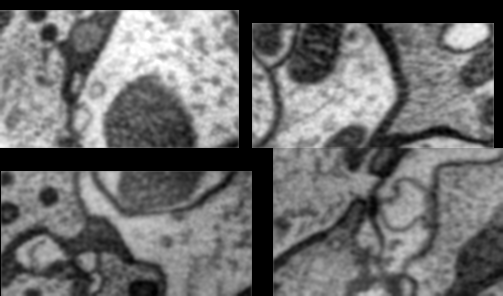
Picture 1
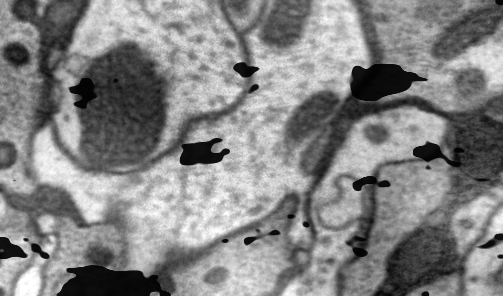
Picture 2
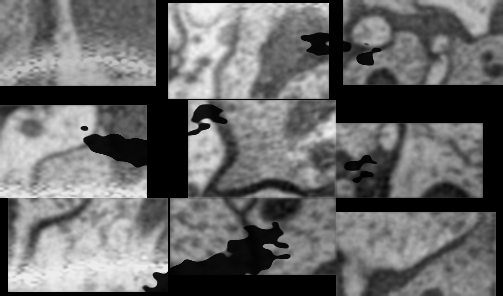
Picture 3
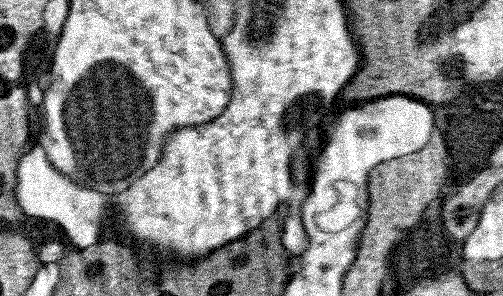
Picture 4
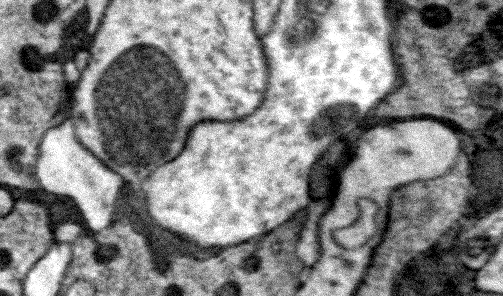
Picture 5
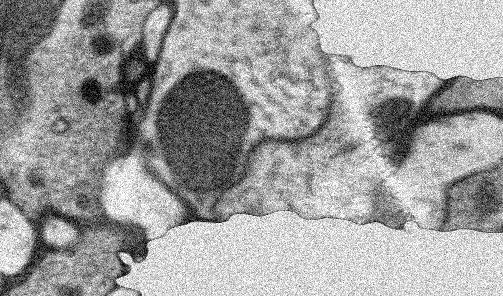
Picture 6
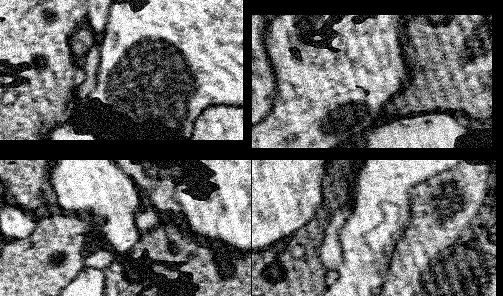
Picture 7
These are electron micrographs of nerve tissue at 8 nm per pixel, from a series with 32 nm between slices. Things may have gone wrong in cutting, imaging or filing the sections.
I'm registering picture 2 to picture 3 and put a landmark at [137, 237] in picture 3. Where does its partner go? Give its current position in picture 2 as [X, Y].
[284, 139]

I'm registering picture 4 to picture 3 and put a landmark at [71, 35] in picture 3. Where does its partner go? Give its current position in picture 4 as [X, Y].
[60, 141]

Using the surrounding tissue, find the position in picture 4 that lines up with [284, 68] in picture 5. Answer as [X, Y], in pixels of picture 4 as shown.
[246, 63]

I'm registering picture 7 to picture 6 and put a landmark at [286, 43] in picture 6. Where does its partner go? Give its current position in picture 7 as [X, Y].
[232, 11]

